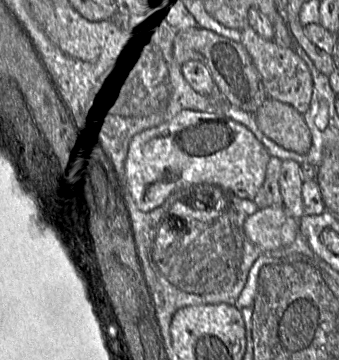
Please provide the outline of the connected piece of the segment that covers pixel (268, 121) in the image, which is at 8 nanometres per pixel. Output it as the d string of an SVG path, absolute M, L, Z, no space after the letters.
M268 98L255 113L261 132L282 148L307 154L312 136L304 116L289 104Z

